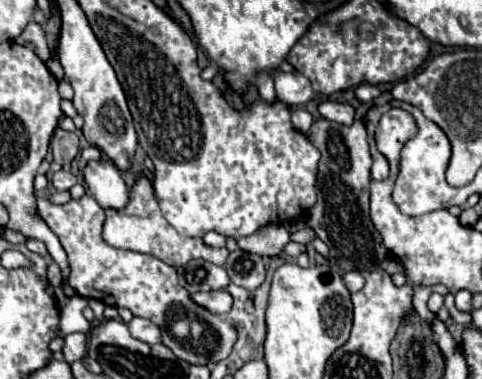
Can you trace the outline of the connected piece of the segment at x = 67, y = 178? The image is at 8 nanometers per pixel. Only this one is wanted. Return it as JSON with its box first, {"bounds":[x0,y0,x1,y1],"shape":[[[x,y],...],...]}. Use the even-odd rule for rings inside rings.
{"bounds":[52,170,76,190],"shape":[[[58,170],[52,176],[52,186],[56,190],[70,190],[74,184],[76,184],[76,176],[72,172],[68,172],[68,170]]]}

